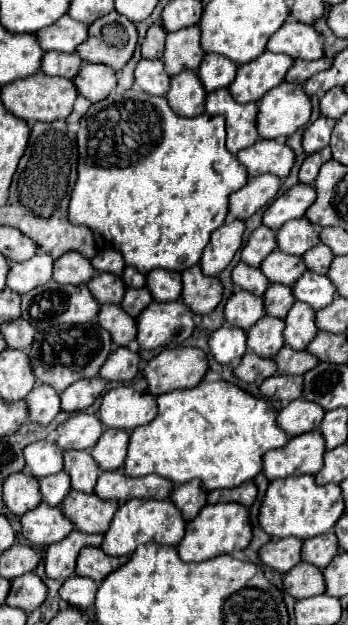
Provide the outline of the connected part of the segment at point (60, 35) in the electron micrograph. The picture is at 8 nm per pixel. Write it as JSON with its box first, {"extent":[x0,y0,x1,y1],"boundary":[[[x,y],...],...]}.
{"extent":[37,16,87,52],"boundary":[[[61,16],[55,24],[37,32],[37,38],[43,50],[75,52],[75,48],[87,40],[87,28],[87,24],[73,20],[71,16]]]}

